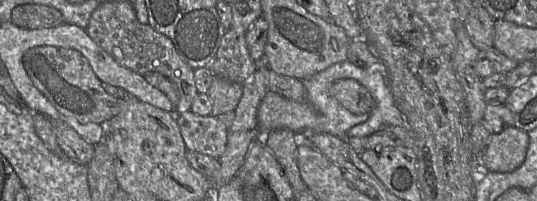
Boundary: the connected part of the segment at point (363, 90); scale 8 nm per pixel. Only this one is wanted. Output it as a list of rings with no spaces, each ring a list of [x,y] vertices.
[[[340,79],[329,88],[329,93],[353,114],[370,113],[375,101],[366,87],[354,79]]]

